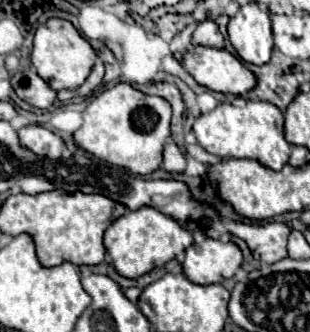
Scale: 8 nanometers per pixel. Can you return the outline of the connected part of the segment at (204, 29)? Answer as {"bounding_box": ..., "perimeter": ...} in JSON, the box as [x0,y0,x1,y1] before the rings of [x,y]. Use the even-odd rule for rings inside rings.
{"bounding_box":[194,19,224,47],"perimeter":[[[206,19],[200,21],[194,31],[194,45],[206,45],[206,47],[224,47],[224,35],[220,33],[216,21]]]}

